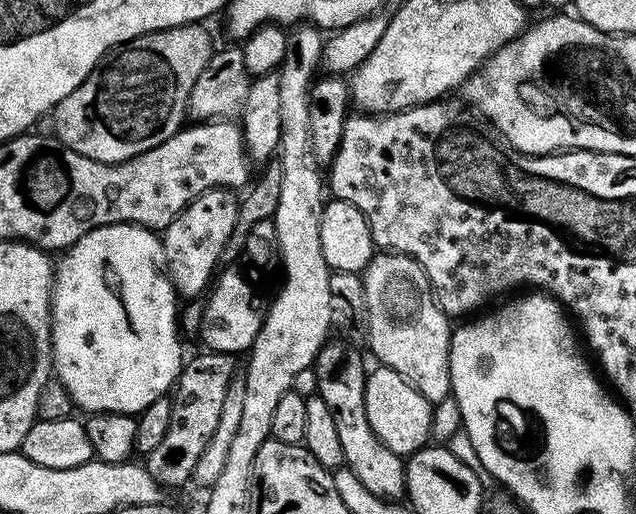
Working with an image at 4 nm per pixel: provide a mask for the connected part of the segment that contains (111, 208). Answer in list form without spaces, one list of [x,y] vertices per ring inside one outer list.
[[[228,119],[183,126],[158,147],[118,164],[86,159],[68,150],[62,152],[68,161],[80,161],[80,165],[64,165],[64,177],[68,177],[68,173],[80,173],[80,177],[84,177],[84,193],[80,193],[76,205],[92,201],[92,217],[80,217],[80,221],[88,221],[91,230],[116,222],[130,222],[153,231],[163,231],[206,190],[242,186],[251,168],[243,130]]]

